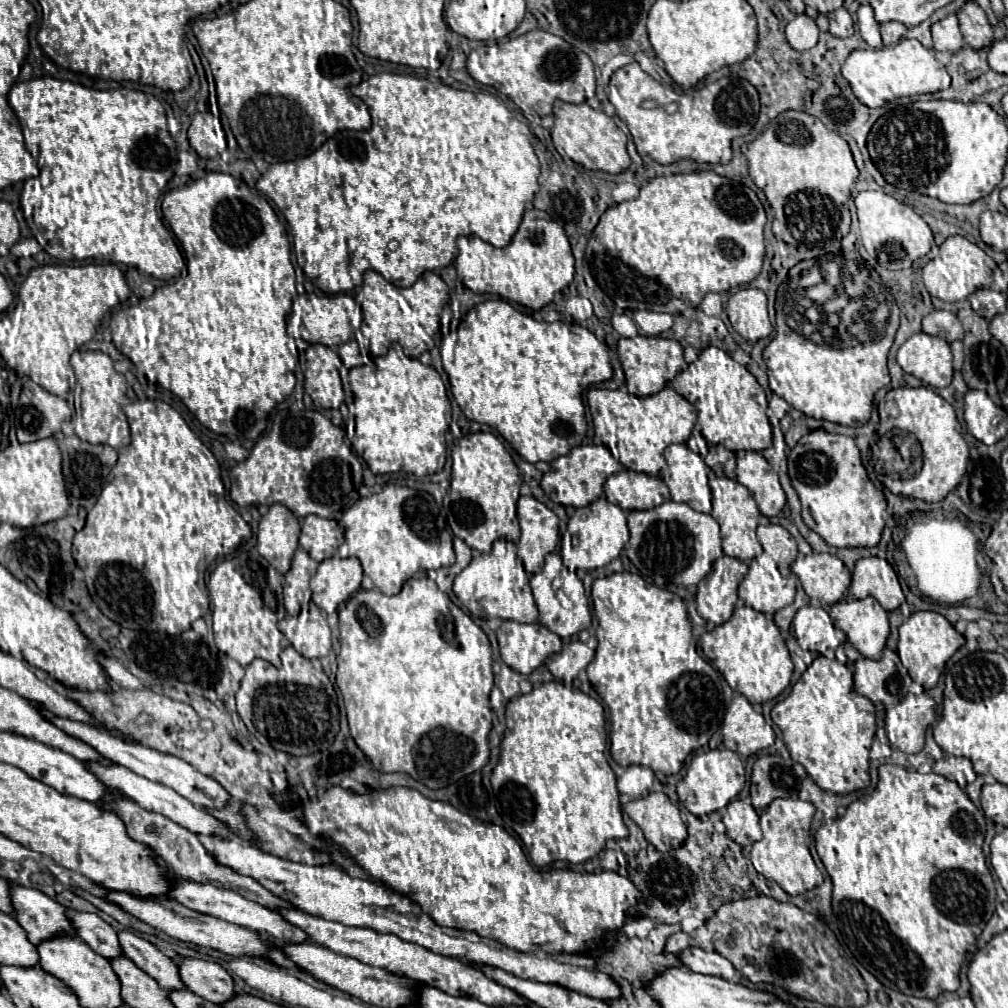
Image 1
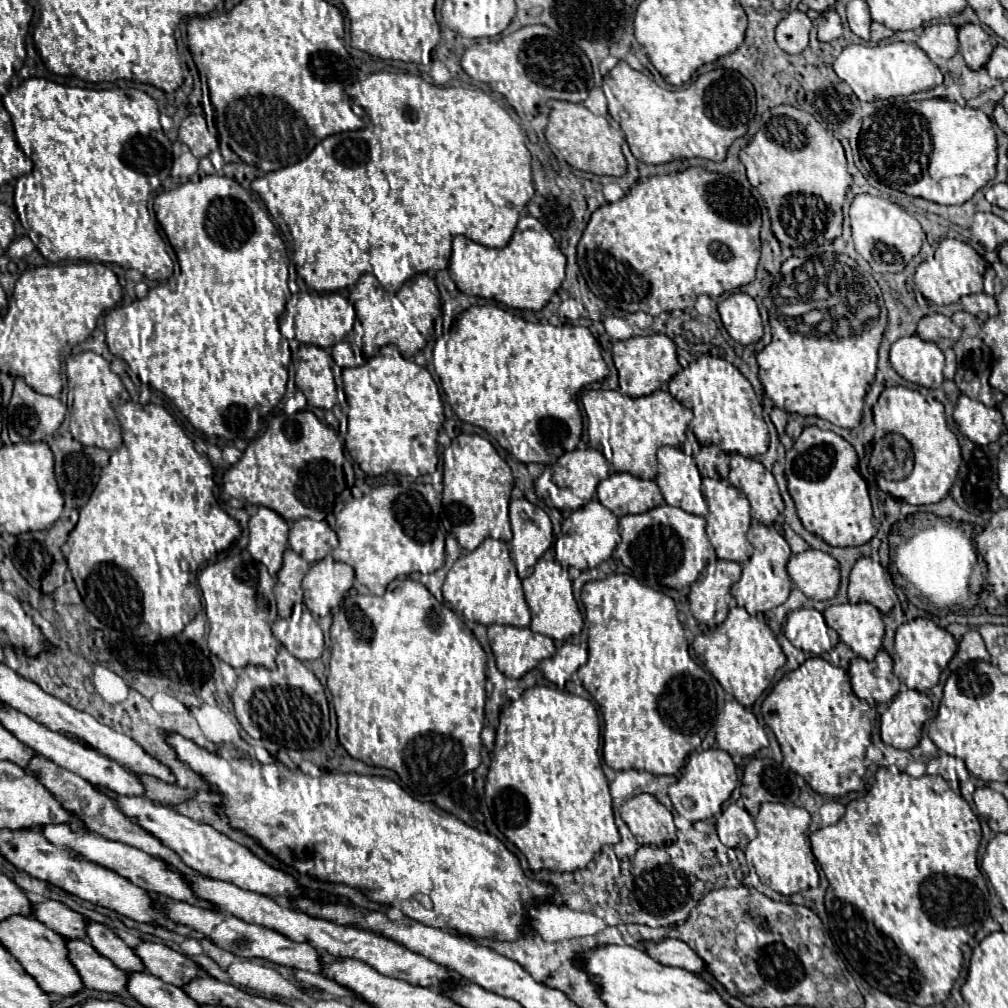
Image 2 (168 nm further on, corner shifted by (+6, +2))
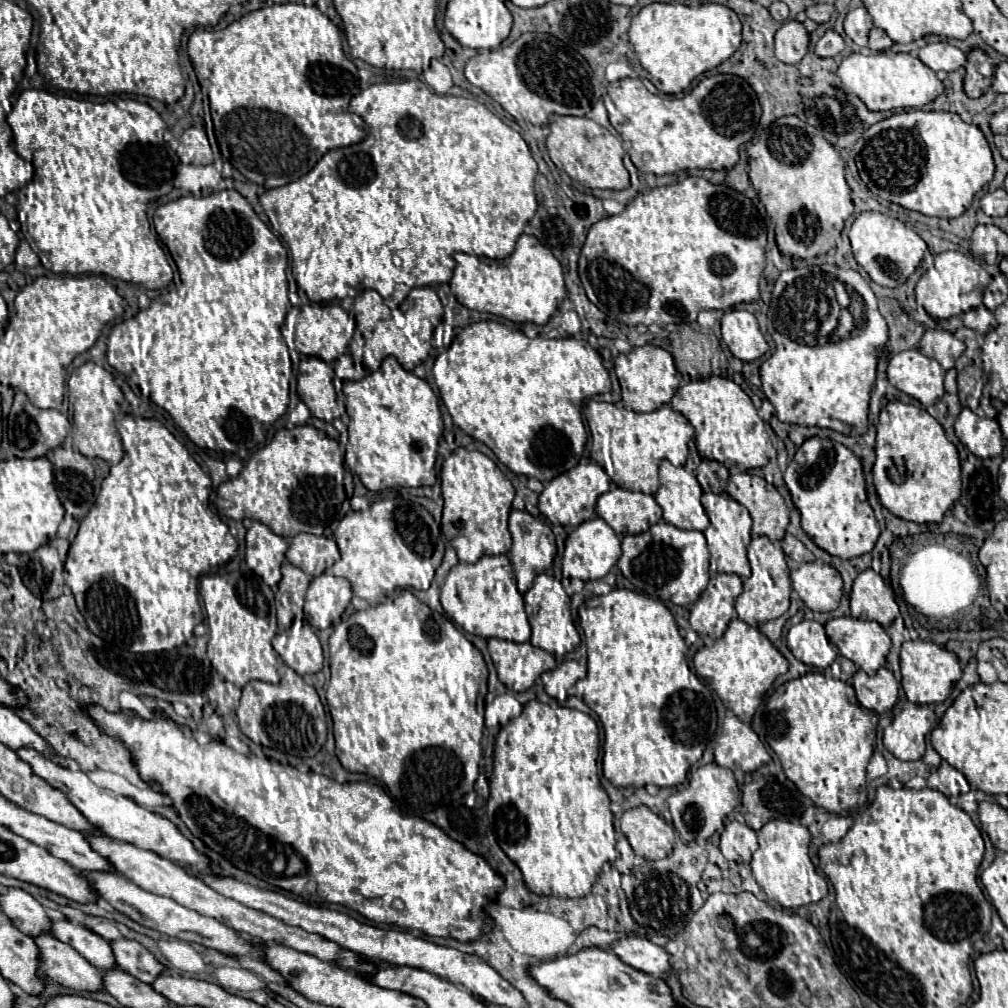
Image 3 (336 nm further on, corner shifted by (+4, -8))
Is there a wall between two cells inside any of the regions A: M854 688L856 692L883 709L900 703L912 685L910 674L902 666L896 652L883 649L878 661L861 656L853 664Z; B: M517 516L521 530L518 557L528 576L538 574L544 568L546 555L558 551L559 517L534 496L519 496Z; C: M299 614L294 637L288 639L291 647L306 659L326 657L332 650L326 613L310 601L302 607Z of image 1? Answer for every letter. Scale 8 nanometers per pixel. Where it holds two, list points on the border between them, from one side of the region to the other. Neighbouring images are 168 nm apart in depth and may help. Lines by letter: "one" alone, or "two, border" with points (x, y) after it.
A: one
B: one
C: one

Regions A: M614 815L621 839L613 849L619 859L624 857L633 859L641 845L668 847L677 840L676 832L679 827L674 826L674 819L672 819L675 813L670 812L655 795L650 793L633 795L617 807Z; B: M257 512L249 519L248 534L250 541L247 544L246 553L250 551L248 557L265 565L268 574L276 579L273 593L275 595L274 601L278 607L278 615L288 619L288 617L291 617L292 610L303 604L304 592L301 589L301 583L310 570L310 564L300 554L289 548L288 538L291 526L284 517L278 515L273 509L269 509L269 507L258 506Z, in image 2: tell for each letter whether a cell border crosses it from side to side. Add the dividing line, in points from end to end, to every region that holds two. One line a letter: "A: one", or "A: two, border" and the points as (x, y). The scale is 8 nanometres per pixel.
A: two, border (618, 810), (622, 821), (640, 845)
B: two, border (288, 547), (283, 552), (282, 563), (276, 573), (276, 578)

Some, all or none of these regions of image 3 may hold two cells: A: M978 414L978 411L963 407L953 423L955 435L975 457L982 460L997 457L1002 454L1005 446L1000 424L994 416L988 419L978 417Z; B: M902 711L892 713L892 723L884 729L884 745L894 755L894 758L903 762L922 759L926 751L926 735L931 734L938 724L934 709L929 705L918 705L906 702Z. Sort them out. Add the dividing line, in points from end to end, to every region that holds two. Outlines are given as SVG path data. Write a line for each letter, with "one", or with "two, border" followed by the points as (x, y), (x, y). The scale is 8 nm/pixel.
A: one
B: one

